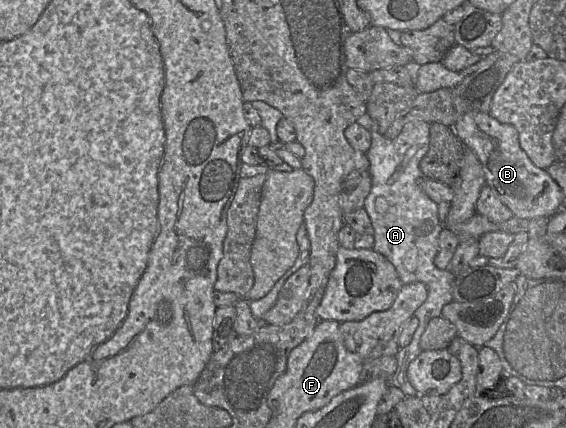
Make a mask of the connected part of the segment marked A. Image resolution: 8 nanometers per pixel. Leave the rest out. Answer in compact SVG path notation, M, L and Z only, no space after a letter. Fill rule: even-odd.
M372 121L371 146L366 156L369 161L371 189L363 208L366 210L372 226L373 250L384 255L395 267L402 284L424 283L428 289L425 302L415 311L419 320L410 344L400 348L397 358L397 370L389 380L389 384L399 388L406 397L418 395L410 383L407 370L410 363L422 352L420 339L432 318L442 317L442 309L453 302L455 275L448 269L436 267L434 258L438 252L438 237L444 228L438 216L438 204L430 199L420 188L419 181L423 177L420 161L429 149L430 124L425 121L409 122L404 125L395 139L388 139L379 133L377 125ZM377 197L384 197L388 202L388 210L380 213L375 207Z

